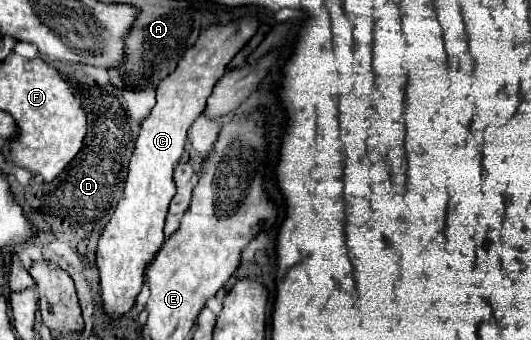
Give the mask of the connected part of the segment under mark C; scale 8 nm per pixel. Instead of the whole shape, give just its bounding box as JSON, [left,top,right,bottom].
[97,18,255,320]

